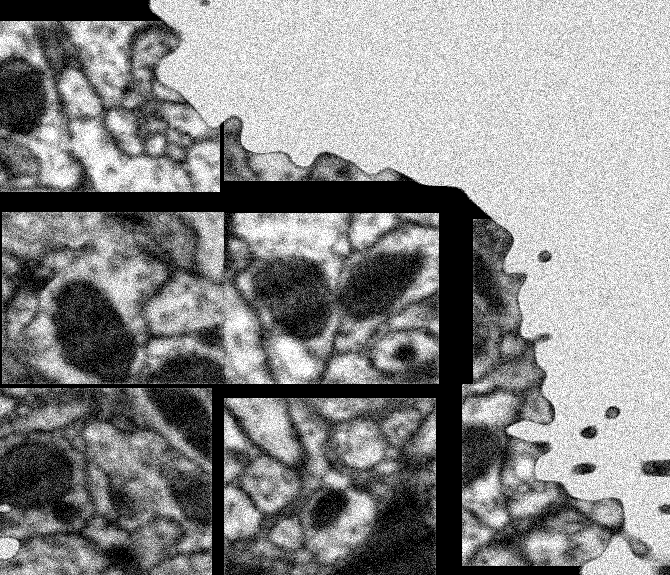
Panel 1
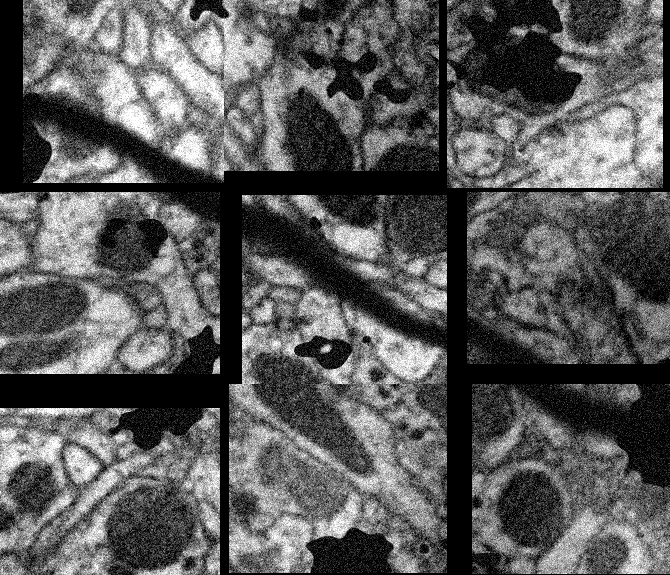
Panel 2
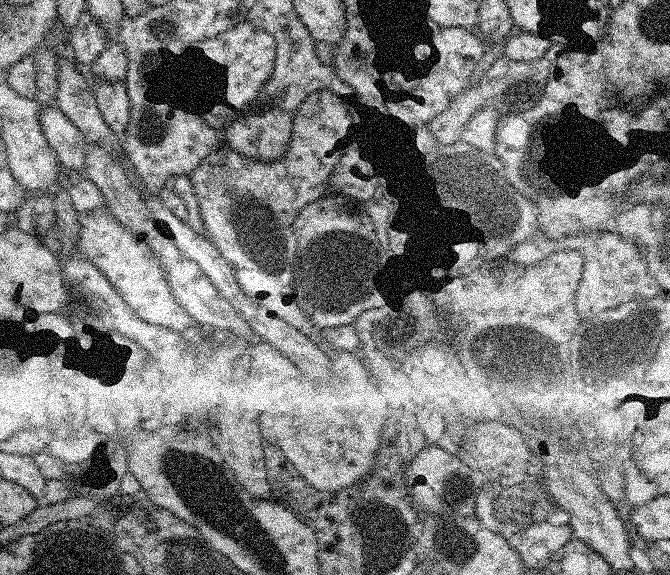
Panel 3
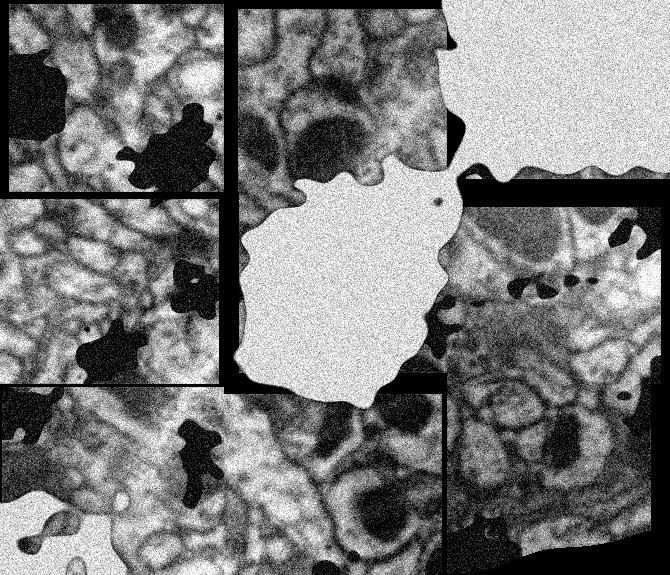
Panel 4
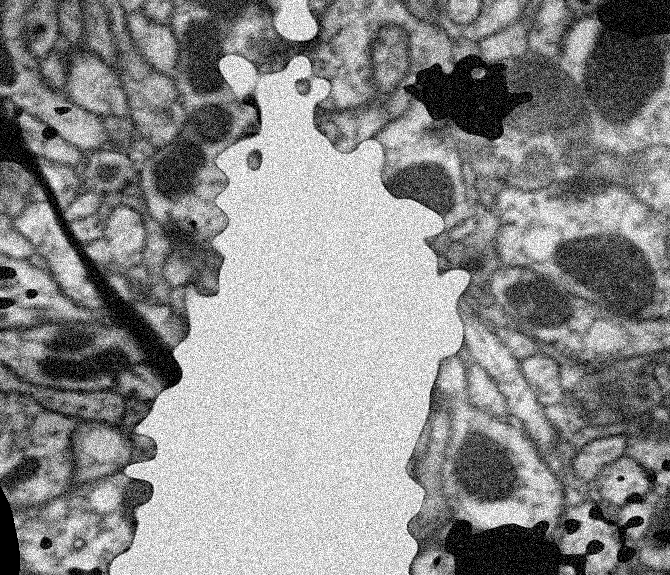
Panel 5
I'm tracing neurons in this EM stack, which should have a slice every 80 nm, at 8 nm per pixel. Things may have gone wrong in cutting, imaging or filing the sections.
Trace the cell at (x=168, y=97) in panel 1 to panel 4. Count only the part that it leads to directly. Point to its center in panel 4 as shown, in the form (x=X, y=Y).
(x=90, y=253)

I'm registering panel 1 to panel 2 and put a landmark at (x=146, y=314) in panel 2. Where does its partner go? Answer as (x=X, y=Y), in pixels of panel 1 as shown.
(x=24, y=175)

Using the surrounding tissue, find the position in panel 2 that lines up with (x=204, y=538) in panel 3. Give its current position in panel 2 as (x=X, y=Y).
(x=287, y=439)

